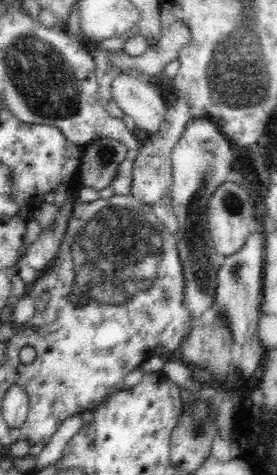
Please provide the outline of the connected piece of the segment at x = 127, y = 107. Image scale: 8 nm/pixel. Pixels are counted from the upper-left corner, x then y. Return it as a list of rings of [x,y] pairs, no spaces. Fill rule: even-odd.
[[[123,72],[112,80],[110,89],[118,106],[125,115],[133,118],[137,128],[148,133],[160,128],[168,110],[168,101],[164,100],[155,84],[145,83],[130,72]]]

